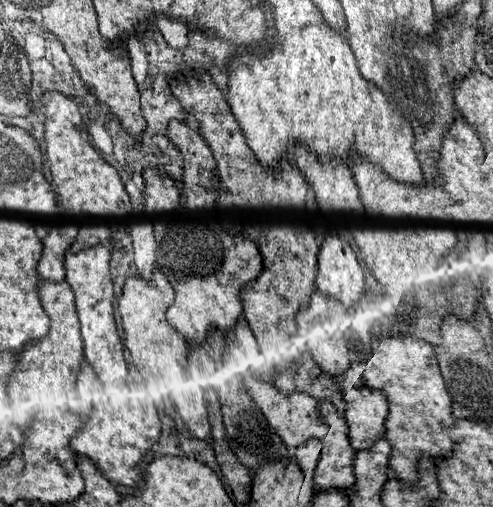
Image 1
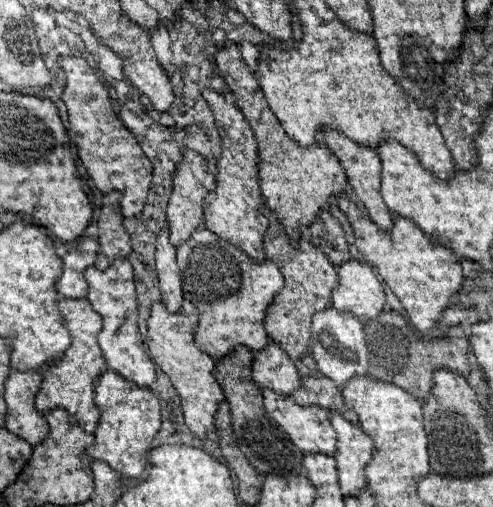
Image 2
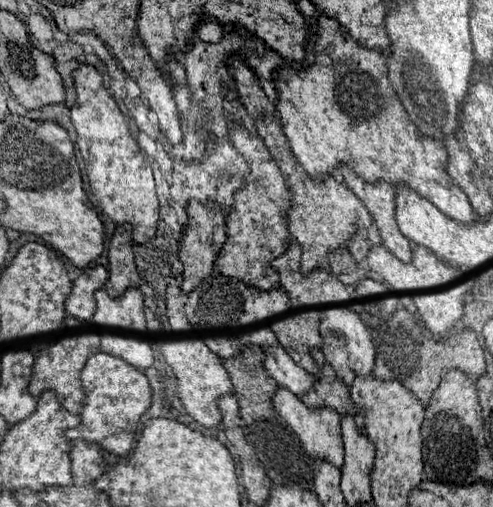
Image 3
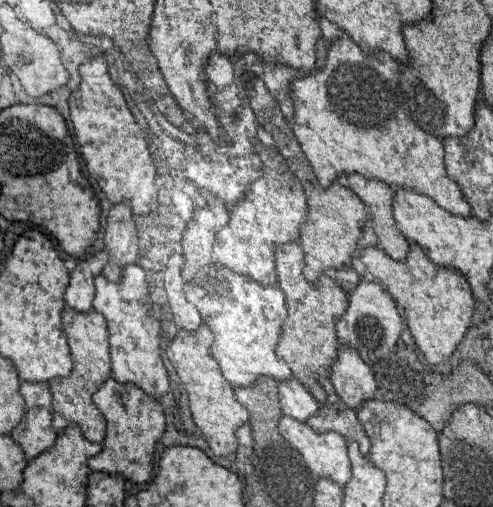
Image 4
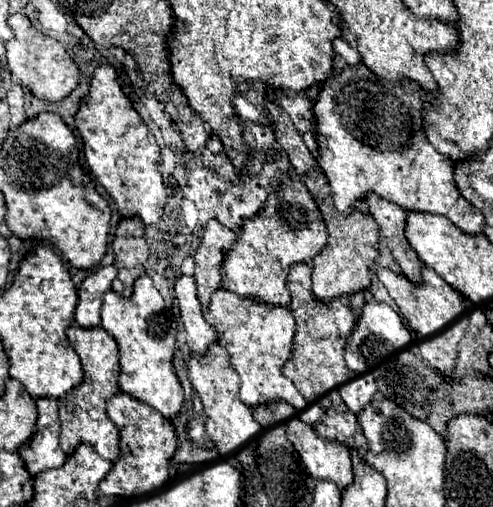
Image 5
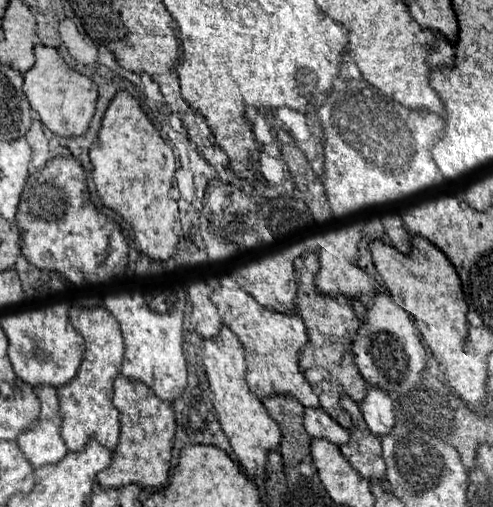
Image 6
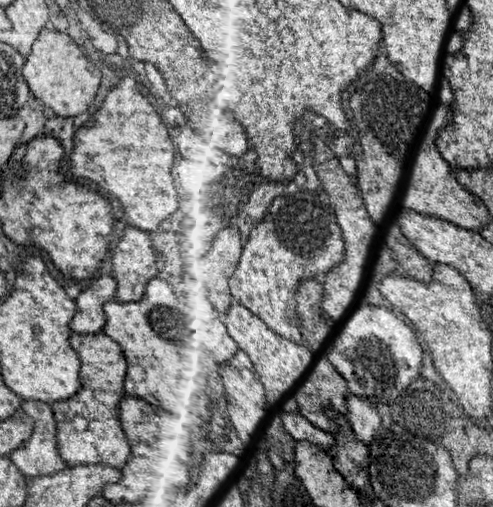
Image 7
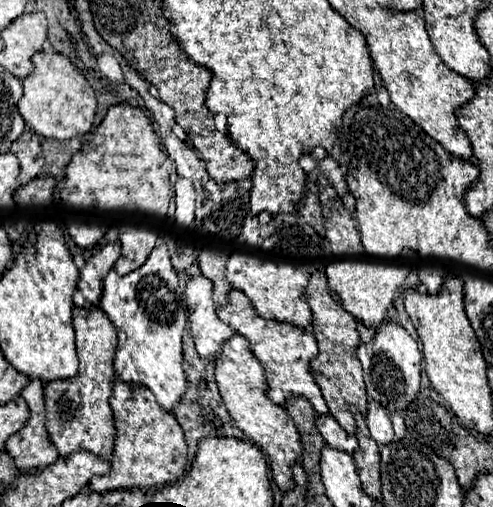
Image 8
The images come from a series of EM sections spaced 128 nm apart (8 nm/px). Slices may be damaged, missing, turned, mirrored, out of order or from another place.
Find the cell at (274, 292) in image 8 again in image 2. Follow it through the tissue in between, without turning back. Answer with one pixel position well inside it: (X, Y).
(234, 210)

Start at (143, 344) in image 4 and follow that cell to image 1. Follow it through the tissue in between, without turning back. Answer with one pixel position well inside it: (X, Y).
(88, 272)

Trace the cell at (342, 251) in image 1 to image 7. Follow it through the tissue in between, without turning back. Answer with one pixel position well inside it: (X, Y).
(380, 359)

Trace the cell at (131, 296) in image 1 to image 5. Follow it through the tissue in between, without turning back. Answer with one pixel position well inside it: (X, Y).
(229, 424)

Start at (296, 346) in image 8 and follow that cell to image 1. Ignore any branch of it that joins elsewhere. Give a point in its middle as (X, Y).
(205, 266)

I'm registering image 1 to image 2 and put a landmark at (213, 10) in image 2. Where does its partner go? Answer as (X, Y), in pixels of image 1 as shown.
(197, 55)

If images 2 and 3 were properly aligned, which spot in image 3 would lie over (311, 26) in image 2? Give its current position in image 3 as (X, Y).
(312, 30)

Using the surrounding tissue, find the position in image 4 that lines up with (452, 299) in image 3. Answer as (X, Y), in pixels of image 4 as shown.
(443, 317)

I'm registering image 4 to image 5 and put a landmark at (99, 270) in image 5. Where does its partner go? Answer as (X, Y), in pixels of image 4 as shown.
(93, 260)

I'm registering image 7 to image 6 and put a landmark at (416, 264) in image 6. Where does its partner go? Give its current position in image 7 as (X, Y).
(427, 279)

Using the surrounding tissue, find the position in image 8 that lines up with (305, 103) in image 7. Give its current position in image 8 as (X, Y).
(296, 115)

